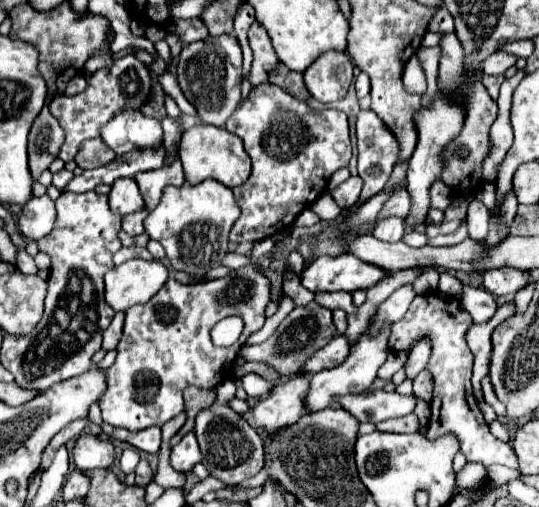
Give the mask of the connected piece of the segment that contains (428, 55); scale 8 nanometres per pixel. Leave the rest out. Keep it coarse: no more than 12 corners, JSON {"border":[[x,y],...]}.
{"border":[[439,45],[421,47],[421,61],[427,91],[421,105],[427,107],[437,93],[437,65],[441,59]]}

